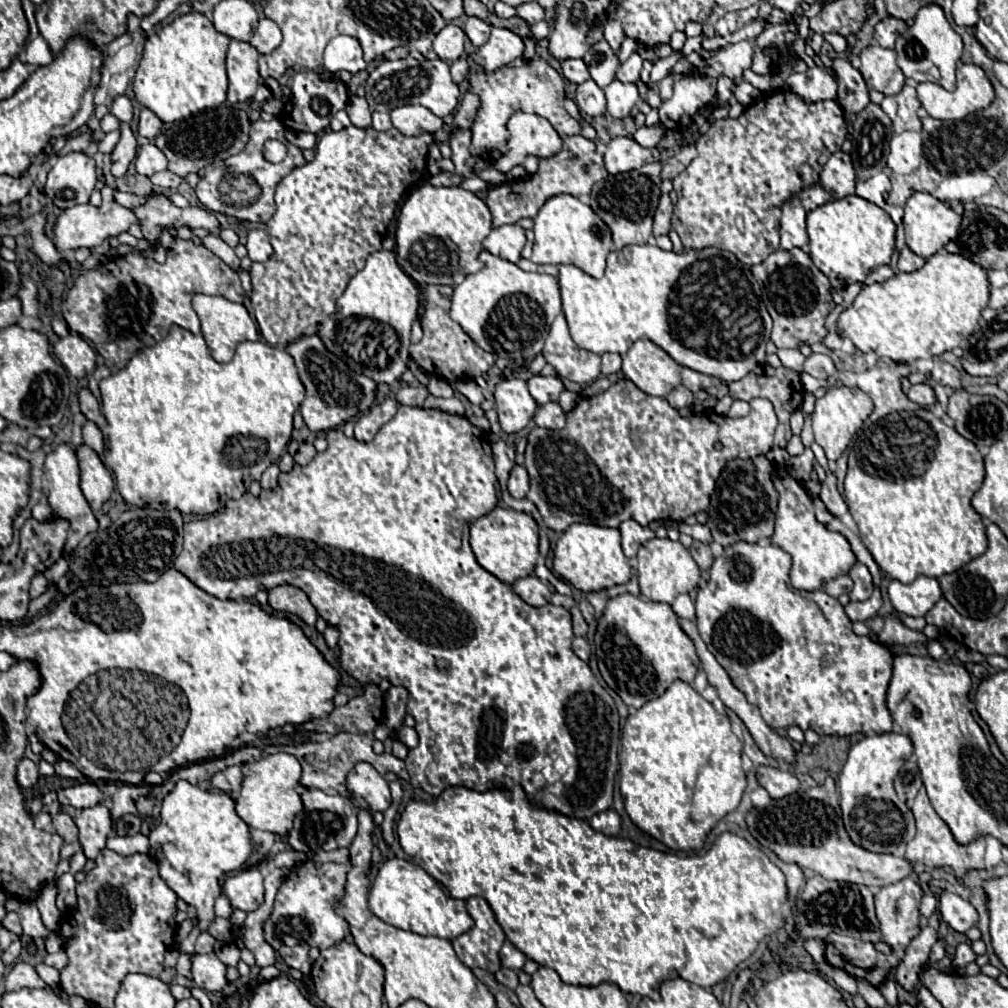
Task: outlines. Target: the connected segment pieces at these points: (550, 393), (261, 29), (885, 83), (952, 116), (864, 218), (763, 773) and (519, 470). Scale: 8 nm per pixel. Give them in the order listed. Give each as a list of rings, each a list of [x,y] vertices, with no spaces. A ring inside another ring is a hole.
[[[532,375],[528,379],[528,389],[530,389],[530,395],[534,397],[534,401],[538,405],[544,405],[544,403],[550,403],[550,401],[558,401],[560,393],[566,387],[564,387],[564,383],[558,375],[550,375],[550,377]]]
[[[260,17],[260,25],[258,25],[254,37],[250,39],[250,43],[260,53],[270,53],[272,49],[276,49],[282,43],[282,31],[280,31],[280,27],[272,19]]]
[[[872,45],[860,53],[860,73],[870,89],[884,95],[896,95],[904,87],[904,73],[896,65],[896,51]]]
[[[960,63],[956,69],[956,89],[954,91],[946,91],[944,87],[936,85],[936,83],[920,83],[918,89],[918,99],[922,103],[922,107],[928,111],[928,115],[932,115],[934,119],[942,119],[942,121],[956,121],[956,119],[964,119],[968,113],[976,113],[980,109],[990,107],[990,103],[994,101],[994,87],[988,79],[988,75],[984,73],[982,67],[970,63],[964,65]]]
[[[848,195],[816,207],[808,213],[806,223],[810,259],[830,279],[832,287],[840,289],[846,287],[848,281],[864,281],[874,267],[890,263],[896,225],[884,209],[858,195]]]
[[[758,767],[756,769],[758,783],[770,793],[772,799],[782,799],[800,789],[800,781],[786,769],[776,769],[776,767]]]
[[[516,465],[512,471],[510,471],[510,479],[508,479],[508,491],[514,499],[524,499],[526,493],[530,489],[530,483],[528,483],[528,473],[524,467]]]

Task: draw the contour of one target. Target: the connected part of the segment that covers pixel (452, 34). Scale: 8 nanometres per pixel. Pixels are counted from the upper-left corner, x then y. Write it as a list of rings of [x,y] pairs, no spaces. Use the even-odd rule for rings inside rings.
[[[446,25],[434,39],[434,51],[442,61],[456,61],[464,53],[464,31],[456,25]]]

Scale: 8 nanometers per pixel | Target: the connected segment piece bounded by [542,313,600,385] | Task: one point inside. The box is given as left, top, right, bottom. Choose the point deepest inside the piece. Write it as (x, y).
(571, 362)

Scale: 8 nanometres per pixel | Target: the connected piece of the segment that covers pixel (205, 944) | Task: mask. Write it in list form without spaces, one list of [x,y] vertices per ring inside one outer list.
[[[204,933],[198,937],[198,941],[195,943],[196,953],[211,953],[213,952],[216,939],[212,937],[209,933]]]

